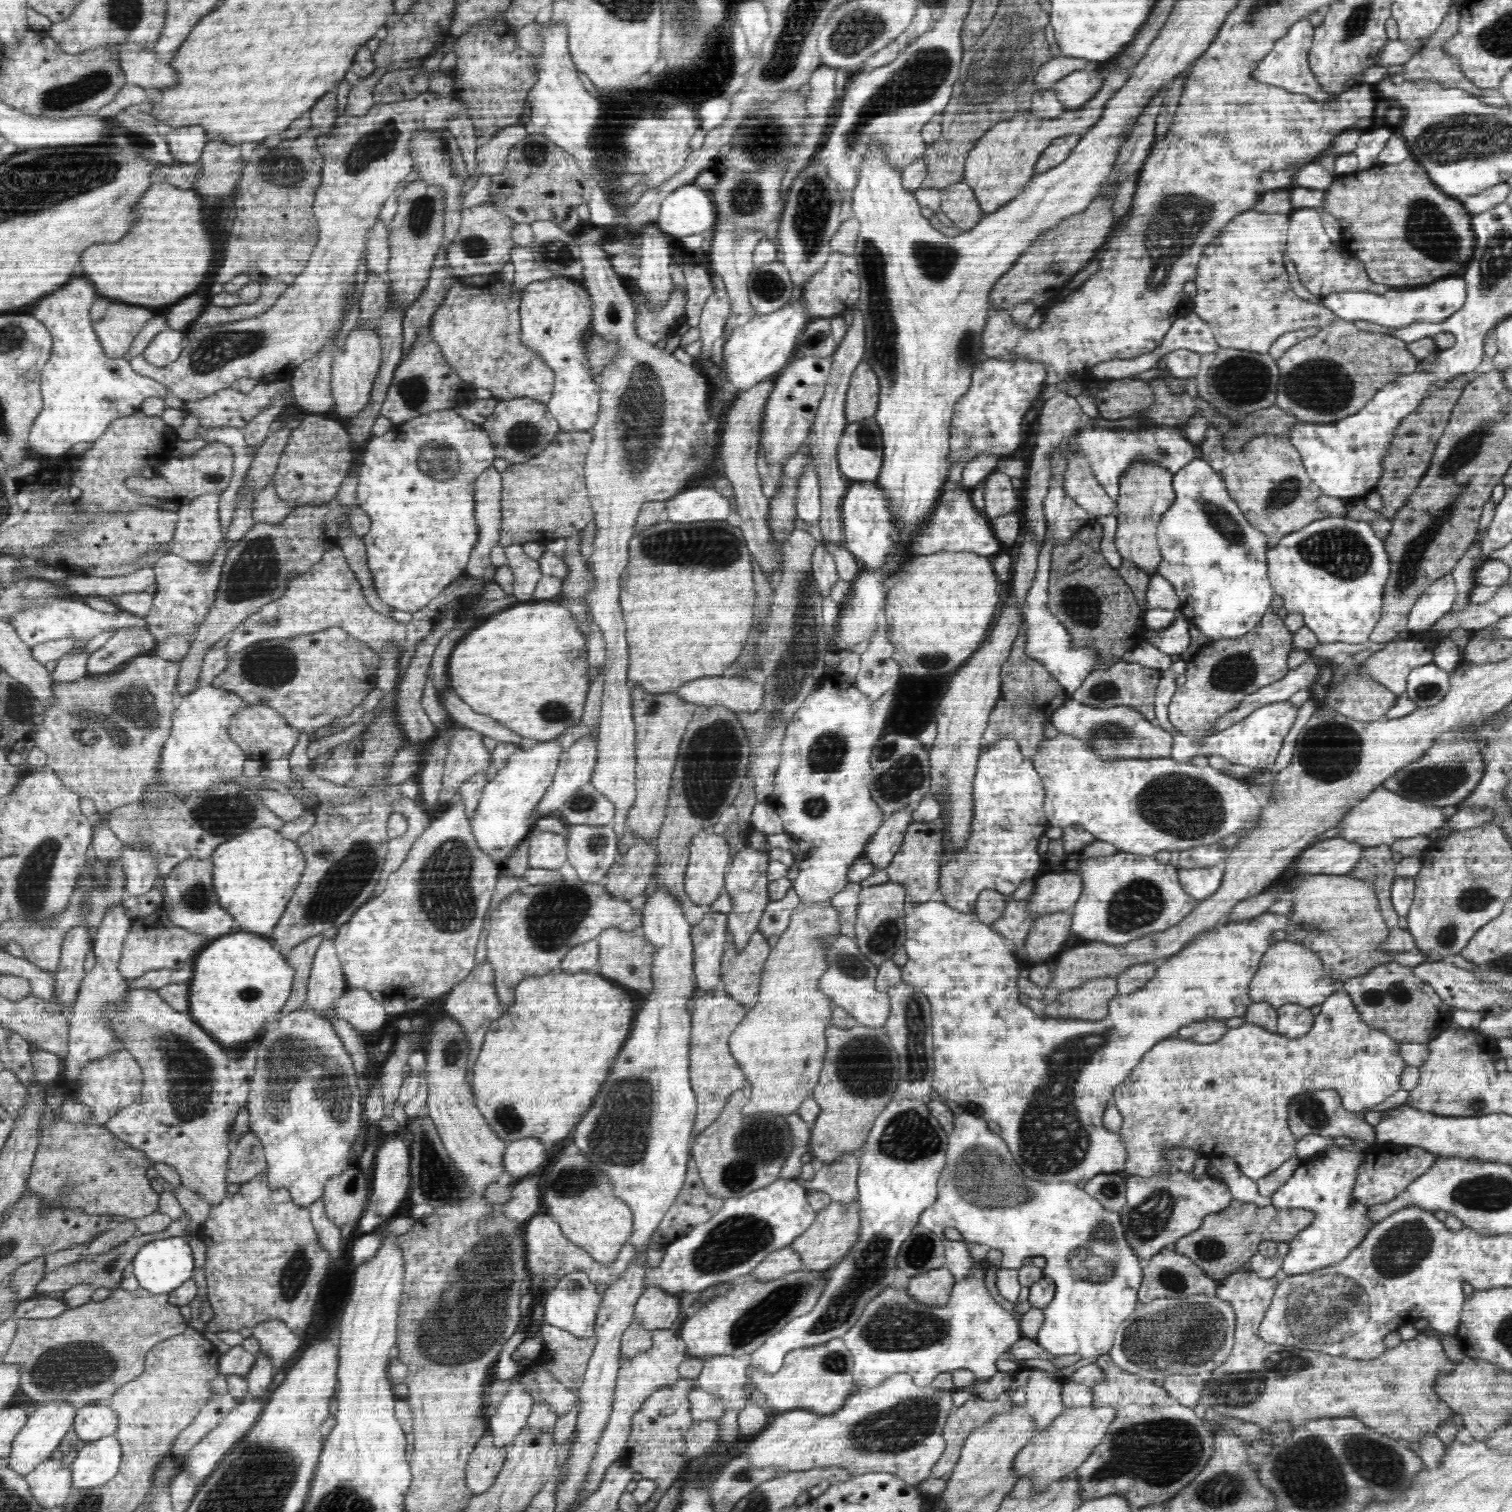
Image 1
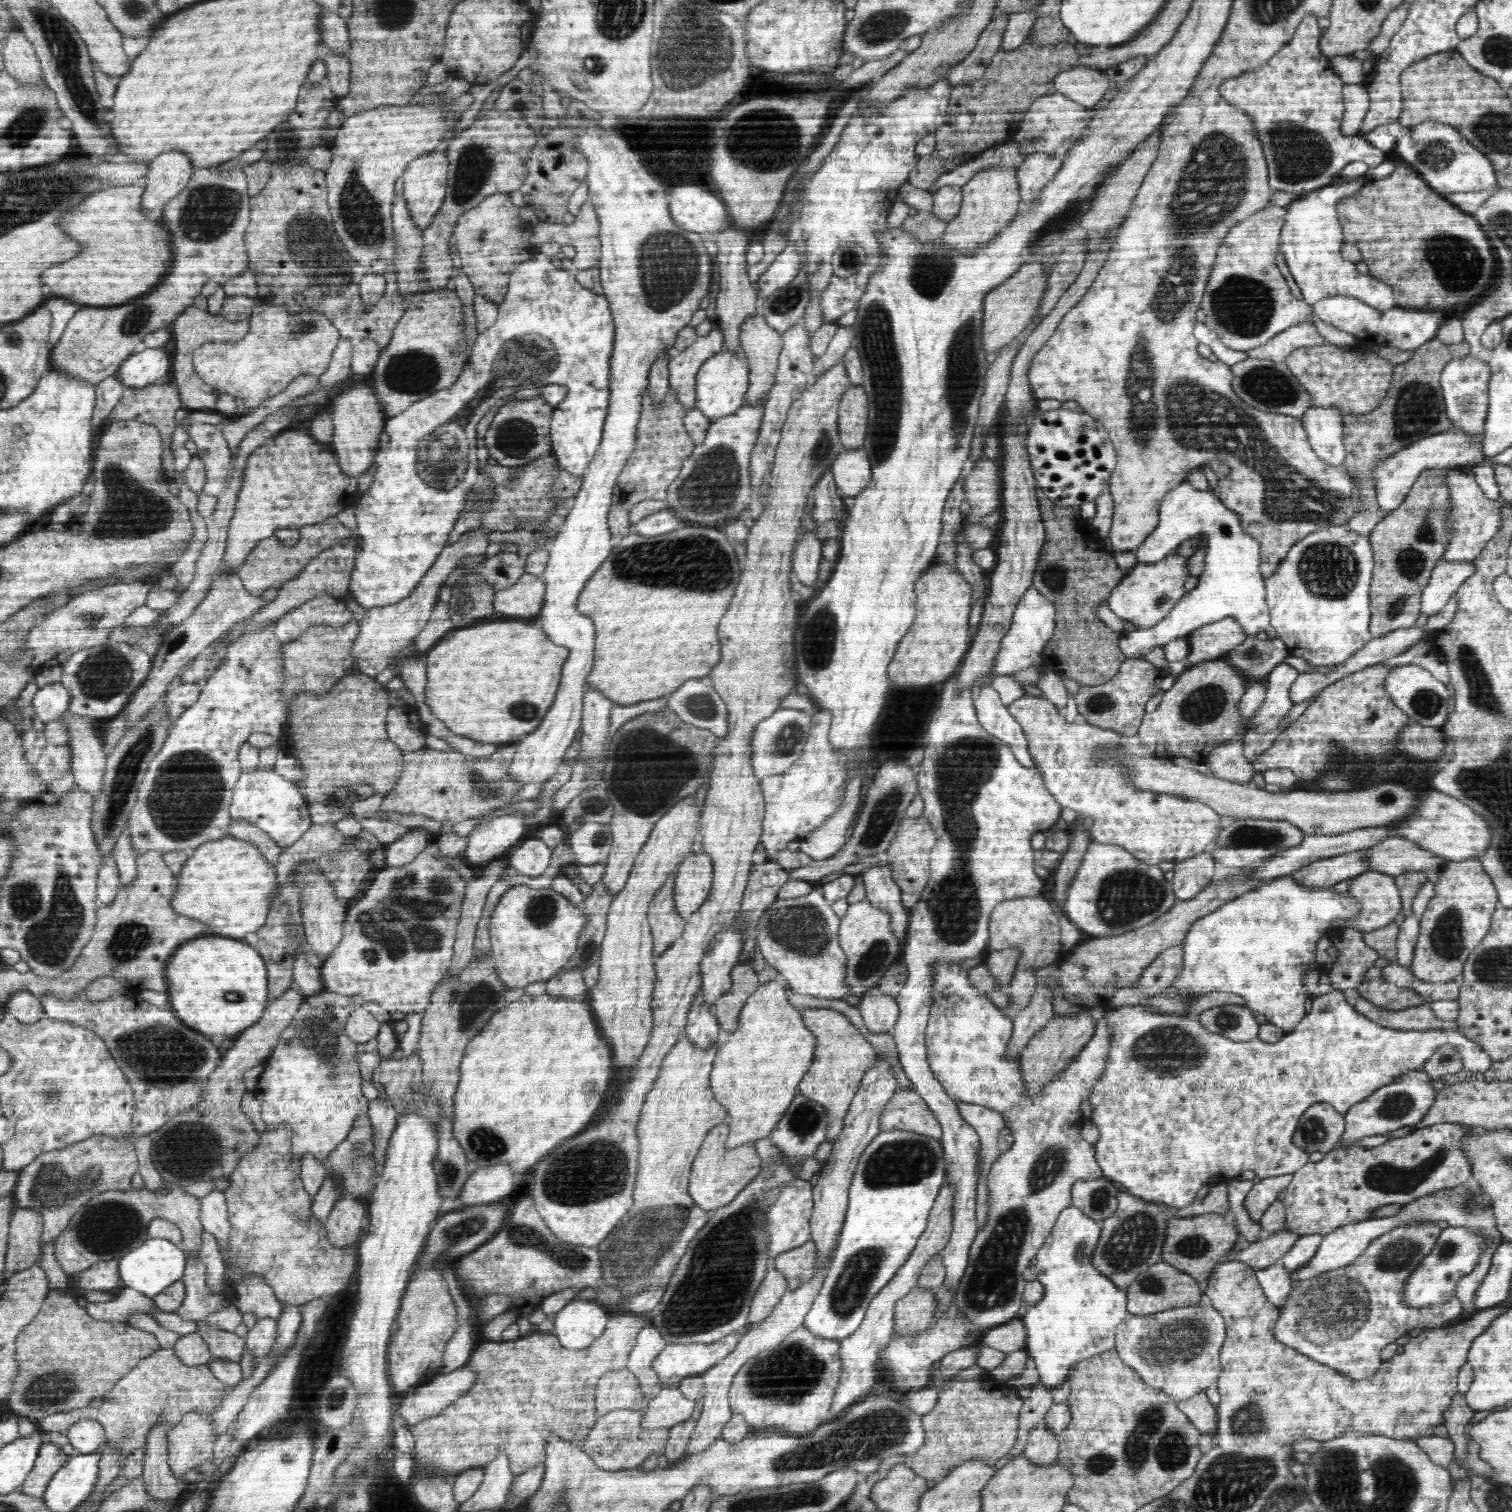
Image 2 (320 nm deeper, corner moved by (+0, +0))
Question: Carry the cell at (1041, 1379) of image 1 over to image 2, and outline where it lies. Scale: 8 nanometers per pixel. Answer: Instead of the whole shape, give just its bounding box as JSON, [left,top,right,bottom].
[1024,1419,1060,1467]

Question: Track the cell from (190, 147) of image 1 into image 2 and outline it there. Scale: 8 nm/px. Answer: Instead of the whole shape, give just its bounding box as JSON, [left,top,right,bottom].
[142,150,195,217]

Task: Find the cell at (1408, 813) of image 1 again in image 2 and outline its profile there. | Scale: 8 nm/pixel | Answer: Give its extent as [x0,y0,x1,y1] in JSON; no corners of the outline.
[1398,789,1492,861]

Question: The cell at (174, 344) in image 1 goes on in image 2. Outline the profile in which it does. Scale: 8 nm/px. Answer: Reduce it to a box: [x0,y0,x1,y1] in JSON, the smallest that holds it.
[117,346,171,388]

